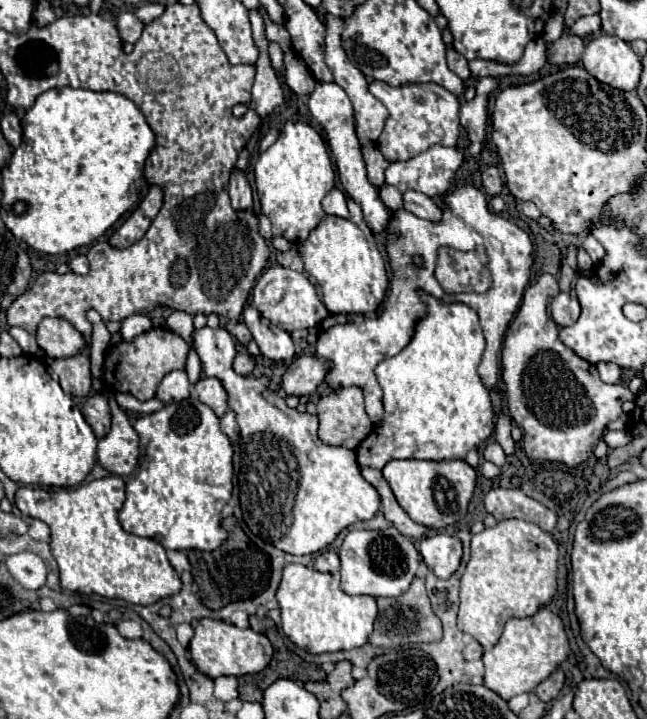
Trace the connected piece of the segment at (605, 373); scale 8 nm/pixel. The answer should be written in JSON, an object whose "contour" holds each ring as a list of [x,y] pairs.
{"contour":[[[598,362],[596,368],[598,368],[598,374],[600,374],[600,380],[602,380],[602,382],[606,382],[606,384],[616,384],[616,382],[620,382],[622,370],[620,370],[614,362]]]}

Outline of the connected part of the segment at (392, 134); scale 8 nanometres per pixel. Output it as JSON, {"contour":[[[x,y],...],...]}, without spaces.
{"contour":[[[372,82],[370,92],[388,108],[388,120],[384,132],[380,134],[376,146],[386,156],[386,160],[410,160],[422,150],[428,150],[434,144],[454,146],[460,134],[460,102],[454,94],[438,84],[404,84],[404,86],[388,86],[384,82]]]}

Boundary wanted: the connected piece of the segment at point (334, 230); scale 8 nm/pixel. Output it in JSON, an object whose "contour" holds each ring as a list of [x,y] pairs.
{"contour":[[[324,216],[310,232],[308,240],[298,246],[304,270],[322,288],[322,302],[330,314],[372,314],[386,294],[386,264],[378,248],[354,222],[338,216]]]}

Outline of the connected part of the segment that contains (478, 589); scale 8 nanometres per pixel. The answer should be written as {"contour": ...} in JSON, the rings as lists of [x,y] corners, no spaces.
{"contour":[[[500,520],[494,528],[486,528],[480,534],[472,536],[472,556],[466,564],[460,584],[460,610],[458,610],[458,628],[474,636],[484,650],[490,650],[504,630],[504,624],[510,618],[532,616],[540,606],[548,604],[556,592],[556,572],[558,572],[558,546],[552,536],[540,530],[536,524],[526,520]]]}

